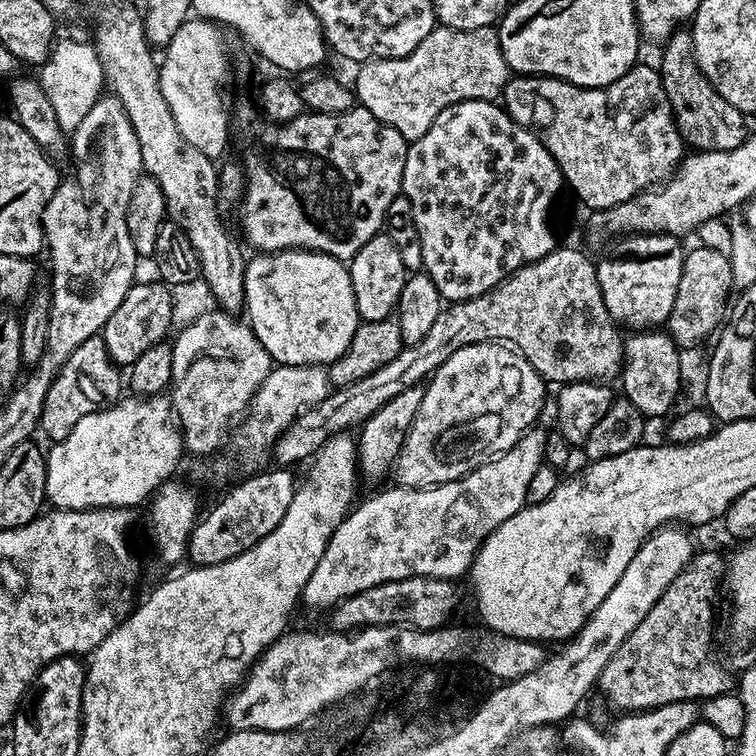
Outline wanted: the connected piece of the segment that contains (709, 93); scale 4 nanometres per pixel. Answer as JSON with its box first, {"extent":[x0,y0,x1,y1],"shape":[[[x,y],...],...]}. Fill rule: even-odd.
{"extent":[658,30,749,152],"shape":[[[688,30],[673,32],[669,40],[663,41],[664,53],[660,56],[658,71],[660,81],[666,90],[666,98],[672,107],[676,125],[680,136],[689,149],[702,152],[714,150],[734,150],[742,146],[749,139],[748,124],[745,113],[738,110],[738,106],[730,106],[718,90],[702,74],[698,62],[694,58],[694,42],[692,33]]]}

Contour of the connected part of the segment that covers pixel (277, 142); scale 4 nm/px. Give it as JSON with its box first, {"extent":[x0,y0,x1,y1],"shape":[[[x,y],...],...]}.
{"extent":[234,104,409,261],"shape":[[[244,104],[237,112],[236,109],[234,112],[235,127],[237,124],[244,131],[244,160],[242,159],[245,179],[244,197],[241,198],[238,205],[238,217],[240,216],[240,228],[244,231],[249,246],[256,248],[252,250],[257,253],[286,252],[290,248],[302,248],[310,252],[325,252],[326,255],[333,256],[335,260],[351,261],[352,256],[358,254],[358,250],[362,250],[362,246],[366,246],[366,242],[370,242],[370,238],[374,238],[383,229],[384,215],[390,202],[394,202],[394,198],[401,195],[402,174],[406,166],[409,141],[404,140],[402,134],[398,134],[398,130],[378,122],[378,118],[374,118],[374,114],[370,114],[370,110],[359,106],[352,107],[349,112],[343,112],[341,116],[305,111],[298,118],[285,124],[265,123],[263,125],[265,128],[252,128],[256,116],[258,120],[257,109],[253,105],[252,108],[250,105]]]}

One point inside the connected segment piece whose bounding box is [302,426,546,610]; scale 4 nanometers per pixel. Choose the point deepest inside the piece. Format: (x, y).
(403, 532)

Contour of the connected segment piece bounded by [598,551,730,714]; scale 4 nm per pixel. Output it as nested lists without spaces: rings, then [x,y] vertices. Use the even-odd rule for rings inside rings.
[[[697,551],[693,555],[692,560],[686,565],[680,574],[673,580],[673,584],[666,589],[665,593],[658,598],[658,602],[654,603],[653,609],[642,619],[642,622],[638,623],[638,626],[634,627],[634,630],[626,638],[620,646],[618,646],[617,652],[608,662],[606,662],[605,668],[601,672],[599,678],[598,688],[599,691],[604,691],[604,696],[613,704],[616,708],[624,708],[625,713],[638,713],[645,709],[652,709],[660,706],[666,706],[667,704],[674,702],[682,702],[683,700],[693,700],[695,702],[711,700],[713,696],[722,696],[729,691],[728,688],[728,675],[730,675],[729,669],[725,667],[723,663],[720,664],[716,661],[716,656],[712,653],[712,627],[716,624],[716,591],[721,591],[722,581],[726,576],[726,560],[722,555],[719,556],[716,552],[700,552]]]

